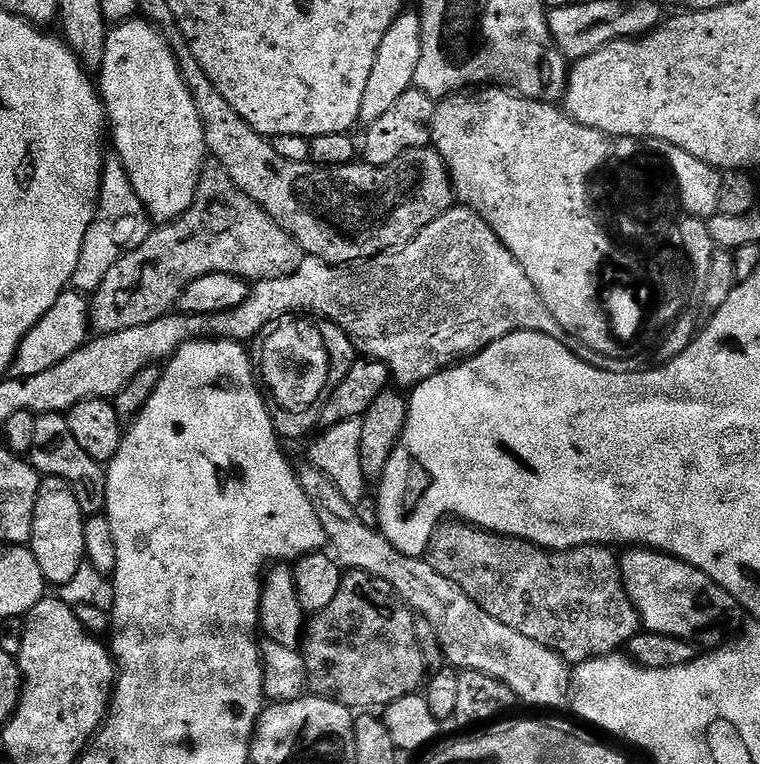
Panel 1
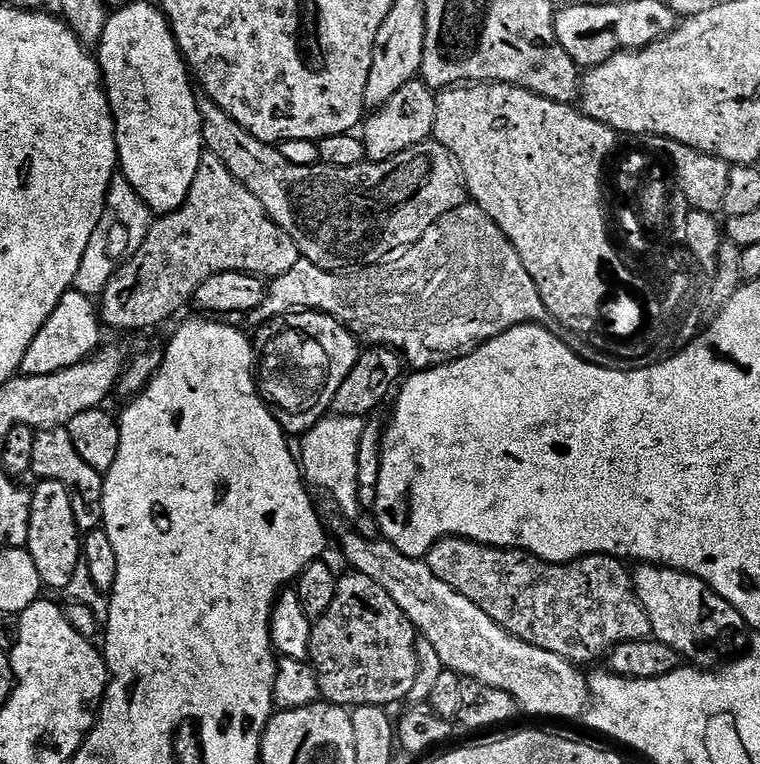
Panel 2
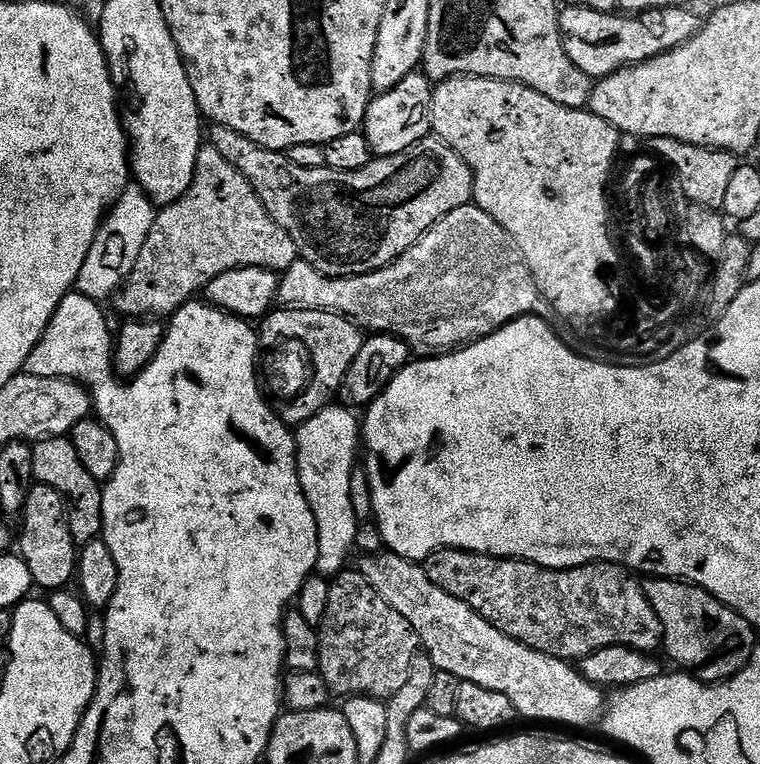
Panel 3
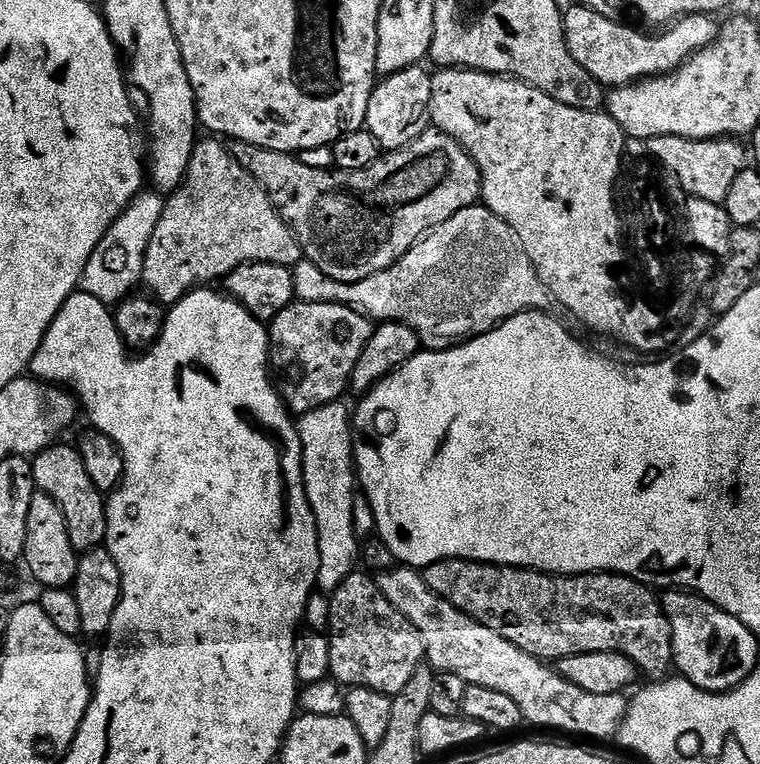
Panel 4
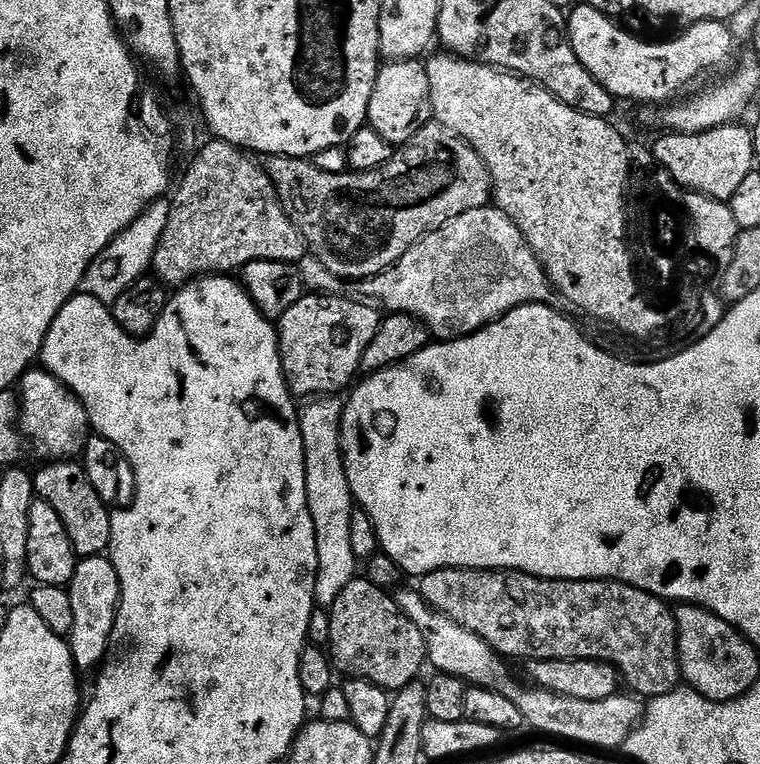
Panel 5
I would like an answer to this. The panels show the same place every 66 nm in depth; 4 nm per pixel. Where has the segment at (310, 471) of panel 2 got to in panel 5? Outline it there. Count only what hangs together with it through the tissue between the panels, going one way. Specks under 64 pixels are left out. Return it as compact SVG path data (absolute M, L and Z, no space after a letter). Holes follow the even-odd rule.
M333 394L323 398L313 399L303 405L300 412L300 429L302 430L302 446L304 447L304 461L306 462L306 498L310 506L310 518L314 518L314 534L318 542L318 574L314 594L317 605L330 606L350 586L350 582L357 579L358 561L354 554L354 545L350 542L350 522L354 511L354 501L350 482L346 478L344 465L344 451L342 450L342 418L344 417L345 401L339 395Z

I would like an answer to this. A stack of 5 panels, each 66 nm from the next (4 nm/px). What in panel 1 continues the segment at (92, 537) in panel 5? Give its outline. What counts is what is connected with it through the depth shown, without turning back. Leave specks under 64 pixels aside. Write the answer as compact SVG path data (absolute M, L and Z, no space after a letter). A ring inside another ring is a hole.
M41 413L35 422L34 440L29 453L30 463L43 476L62 478L76 491L78 510L87 518L99 516L108 507L106 486L108 474L105 467L82 449L78 440L71 433L67 419L61 413Z

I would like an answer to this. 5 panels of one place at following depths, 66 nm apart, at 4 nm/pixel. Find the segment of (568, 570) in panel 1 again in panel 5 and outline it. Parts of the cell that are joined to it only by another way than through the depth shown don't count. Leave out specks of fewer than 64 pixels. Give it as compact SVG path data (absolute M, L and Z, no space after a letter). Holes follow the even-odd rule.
M443 568L419 577L418 584L420 584L418 585L420 597L435 612L446 614L454 622L458 622L458 626L478 634L478 638L482 638L497 654L505 658L517 656L521 662L530 660L601 660L607 664L613 664L617 672L620 673L623 683L629 684L633 688L629 689L640 698L670 694L681 687L680 651L678 650L680 639L678 638L675 611L665 601L660 600L654 594L642 591L641 588L623 584L620 580L543 580L525 572L509 572L495 568Z

